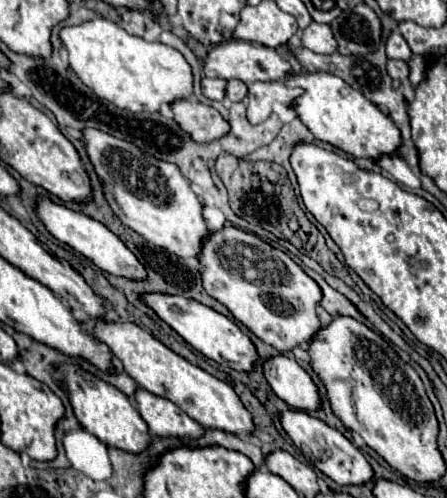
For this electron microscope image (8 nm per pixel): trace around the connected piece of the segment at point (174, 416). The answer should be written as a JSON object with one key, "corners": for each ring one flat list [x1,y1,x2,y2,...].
{"corners":[[137,389,135,401,139,405,141,417,157,437,199,439,205,435,205,429,169,399,157,397,145,389]]}

